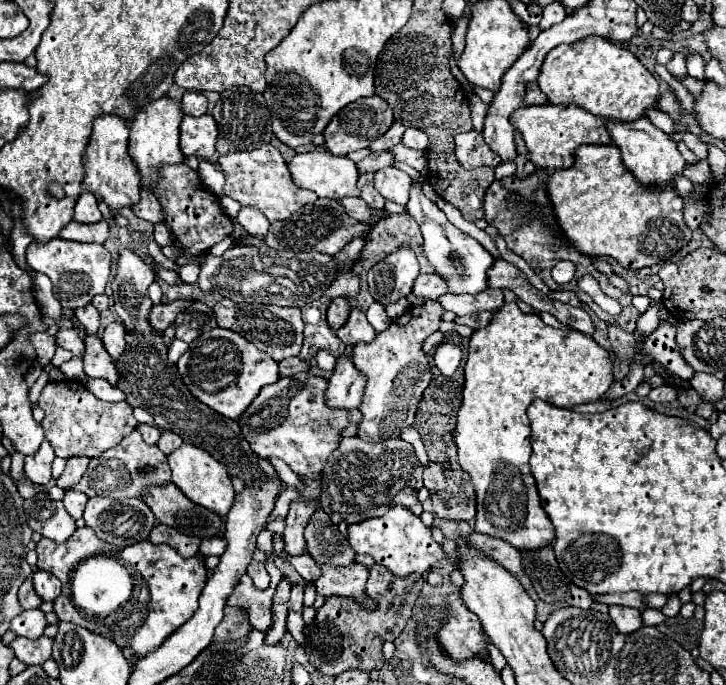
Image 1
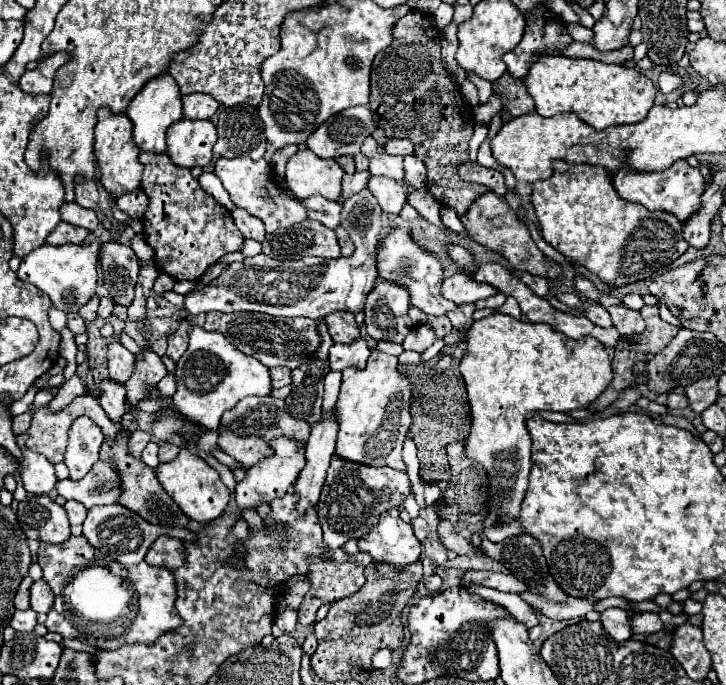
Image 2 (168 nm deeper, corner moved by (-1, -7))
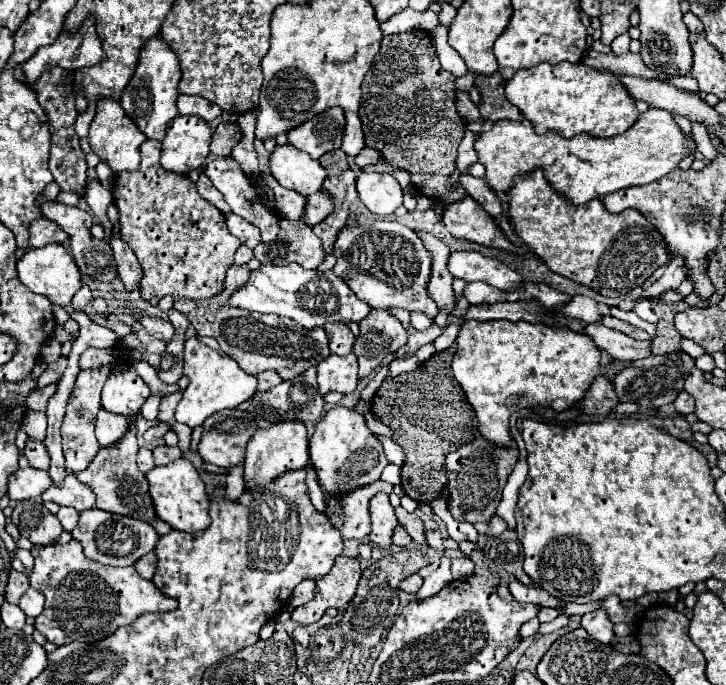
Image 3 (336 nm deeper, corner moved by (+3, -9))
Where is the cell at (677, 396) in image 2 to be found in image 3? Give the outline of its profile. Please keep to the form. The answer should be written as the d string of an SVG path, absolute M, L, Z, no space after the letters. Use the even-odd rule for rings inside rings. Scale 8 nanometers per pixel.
M680 392L680 396L674 400L674 406L676 406L676 412L682 416L694 412L694 400L688 392Z

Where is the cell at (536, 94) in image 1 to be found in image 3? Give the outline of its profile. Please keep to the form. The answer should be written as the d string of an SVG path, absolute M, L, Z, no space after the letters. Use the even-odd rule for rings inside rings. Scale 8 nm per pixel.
M500 72L494 74L478 74L476 76L476 88L480 92L480 116L488 122L498 122L502 118L508 120L518 120L522 116L522 112L518 108L514 108L506 96L504 96L504 78L500 76Z

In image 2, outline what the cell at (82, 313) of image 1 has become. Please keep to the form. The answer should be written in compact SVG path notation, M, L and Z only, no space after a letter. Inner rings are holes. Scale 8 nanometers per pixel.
M98 296L90 298L90 302L88 302L86 306L82 306L82 308L78 310L78 314L80 314L80 318L82 318L84 322L92 322L92 320L96 318L96 310L98 310Z

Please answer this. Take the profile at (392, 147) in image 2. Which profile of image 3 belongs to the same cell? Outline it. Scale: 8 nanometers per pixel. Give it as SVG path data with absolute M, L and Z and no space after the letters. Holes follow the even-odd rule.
M362 148L358 156L354 156L352 164L356 164L358 168L364 168L368 164L378 164L380 162L380 152L376 150L370 150L370 148Z

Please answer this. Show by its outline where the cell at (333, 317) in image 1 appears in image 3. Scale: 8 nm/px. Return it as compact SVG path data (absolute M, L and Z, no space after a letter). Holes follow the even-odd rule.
M326 324L324 326L328 340L330 340L330 352L338 356L346 356L352 352L354 344L354 334L346 324Z

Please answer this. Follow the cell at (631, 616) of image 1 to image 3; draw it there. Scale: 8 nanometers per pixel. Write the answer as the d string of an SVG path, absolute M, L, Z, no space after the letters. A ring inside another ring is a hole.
M594 610L594 612L584 614L580 626L582 626L592 638L596 638L596 640L602 642L602 644L610 644L610 640L614 638L614 632L612 632L612 626L614 626L614 624L608 620L608 616L606 616L604 610Z

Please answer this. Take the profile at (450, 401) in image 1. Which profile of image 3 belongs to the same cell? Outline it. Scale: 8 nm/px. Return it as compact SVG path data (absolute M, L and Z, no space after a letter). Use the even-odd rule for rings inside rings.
M448 348L436 352L416 370L388 378L372 398L372 414L394 432L394 442L406 452L402 466L402 488L416 502L432 502L446 484L446 454L478 438L478 420L466 400L462 386L456 382L450 362L454 352Z

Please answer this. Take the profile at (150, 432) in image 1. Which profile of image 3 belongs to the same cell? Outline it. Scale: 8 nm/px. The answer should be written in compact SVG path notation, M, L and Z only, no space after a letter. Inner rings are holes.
M146 446L138 450L138 468L140 468L142 472L148 472L148 470L152 470L152 468L154 468L152 450L150 450L150 448L146 448Z

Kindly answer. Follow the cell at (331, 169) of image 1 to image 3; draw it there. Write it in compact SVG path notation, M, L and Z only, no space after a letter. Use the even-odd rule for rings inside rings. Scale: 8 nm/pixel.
M290 144L276 146L270 154L270 174L278 180L280 186L296 190L302 196L318 192L326 178L326 170L318 160L308 158Z

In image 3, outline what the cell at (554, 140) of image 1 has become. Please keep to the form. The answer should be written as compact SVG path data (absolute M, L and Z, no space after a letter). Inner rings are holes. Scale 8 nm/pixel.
M650 108L638 116L626 134L604 140L596 140L594 136L564 140L562 136L556 136L556 132L536 136L528 120L498 120L476 138L474 150L478 152L478 162L486 168L486 184L494 192L506 192L516 174L528 174L536 168L542 168L550 186L560 196L568 198L570 204L580 206L616 190L650 184L662 178L664 174L672 172L684 156L696 152L696 142L680 132L678 124L668 112Z

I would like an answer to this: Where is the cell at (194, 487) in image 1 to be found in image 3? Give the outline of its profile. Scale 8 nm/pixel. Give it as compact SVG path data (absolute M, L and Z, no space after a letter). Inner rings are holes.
M180 458L168 466L160 466L160 468L152 468L146 474L146 480L150 484L150 498L156 510L156 516L170 524L174 530L180 532L198 532L204 530L210 524L210 516L208 516L208 492L206 486L198 474L198 470L186 460Z

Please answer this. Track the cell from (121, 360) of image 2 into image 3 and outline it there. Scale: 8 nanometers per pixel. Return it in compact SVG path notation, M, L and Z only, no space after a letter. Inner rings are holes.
M124 364L114 370L110 380L104 384L102 408L134 420L136 416L140 416L140 408L148 396L148 386L142 382L142 378L134 372L130 364Z

